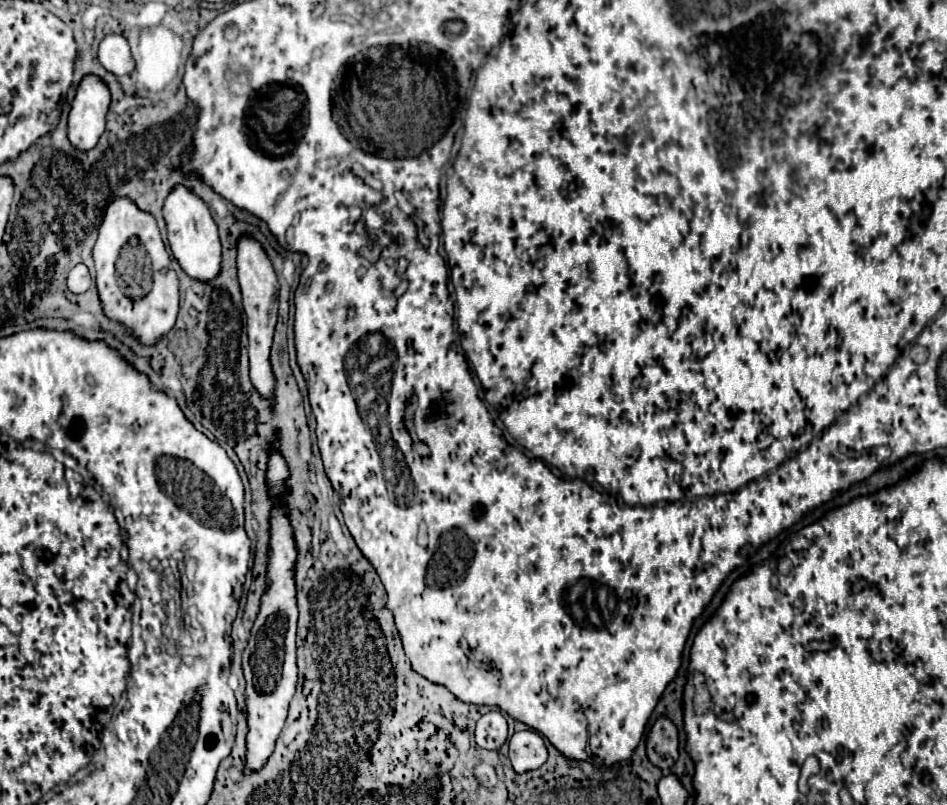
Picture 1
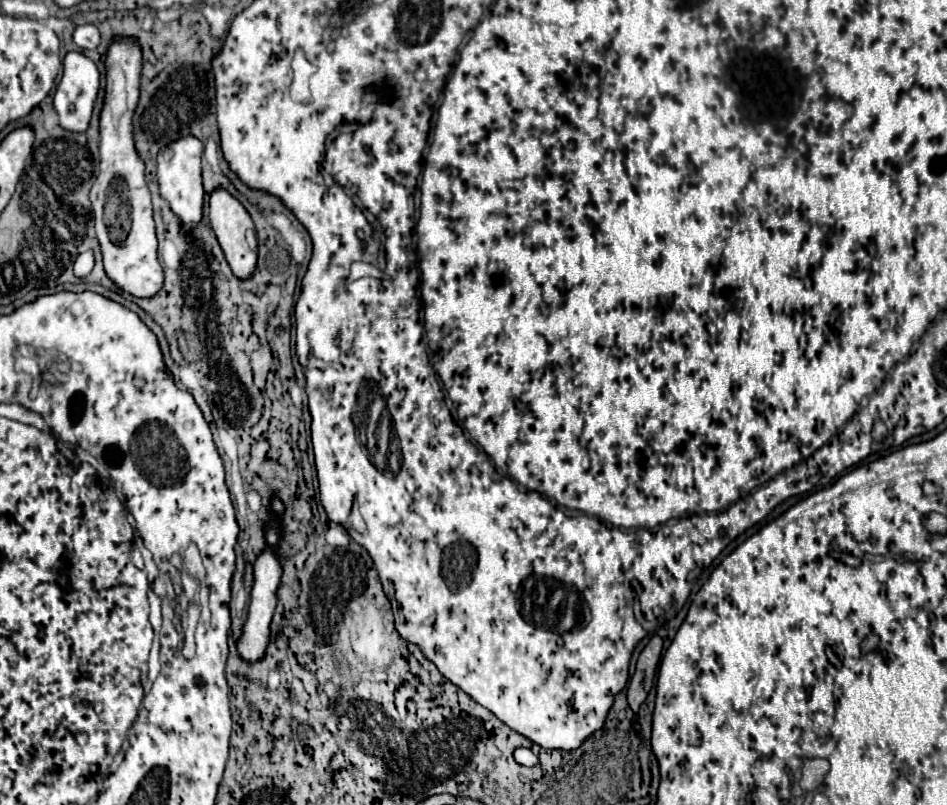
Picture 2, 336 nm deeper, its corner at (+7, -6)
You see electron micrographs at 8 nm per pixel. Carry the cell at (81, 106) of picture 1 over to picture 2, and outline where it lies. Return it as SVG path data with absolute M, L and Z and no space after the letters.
M76 51L68 53L64 59L62 81L58 83L56 93L54 93L54 109L58 113L60 127L66 131L72 131L72 133L84 133L90 127L98 91L100 91L100 73L98 73L98 67L94 65L94 61Z

